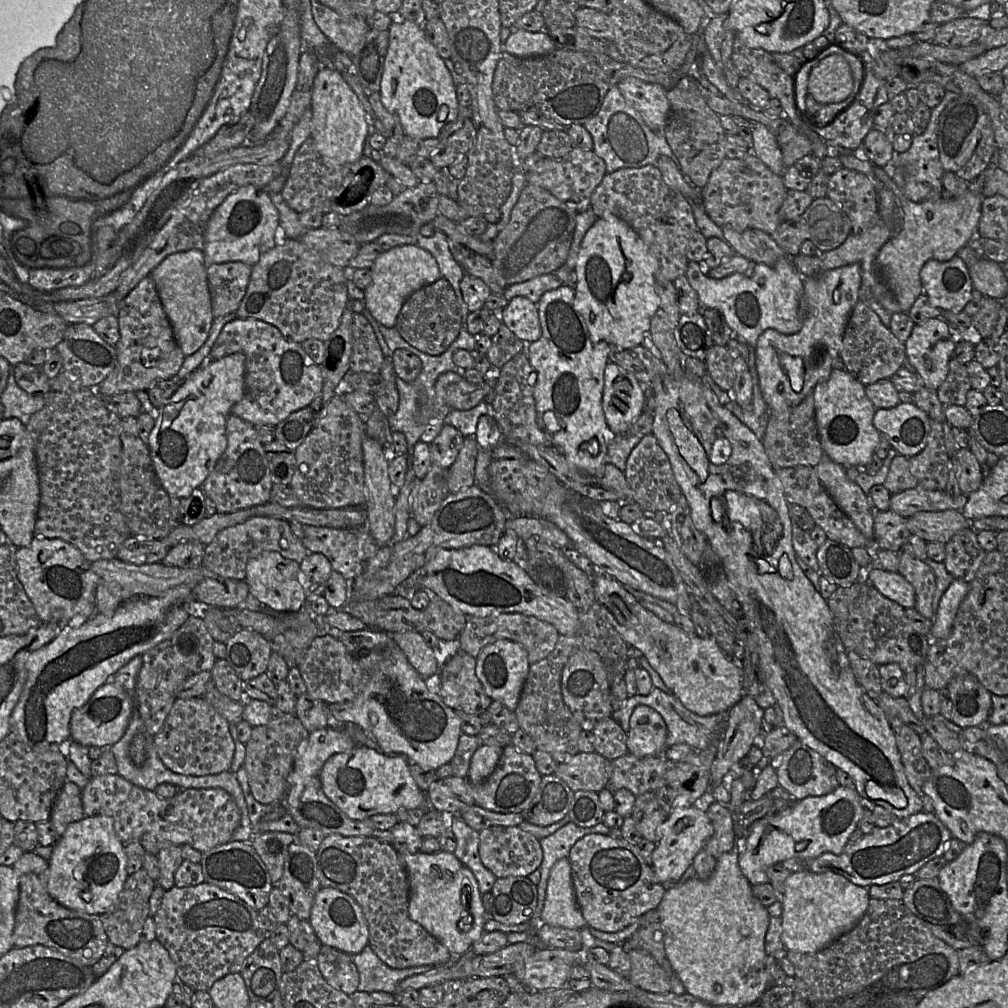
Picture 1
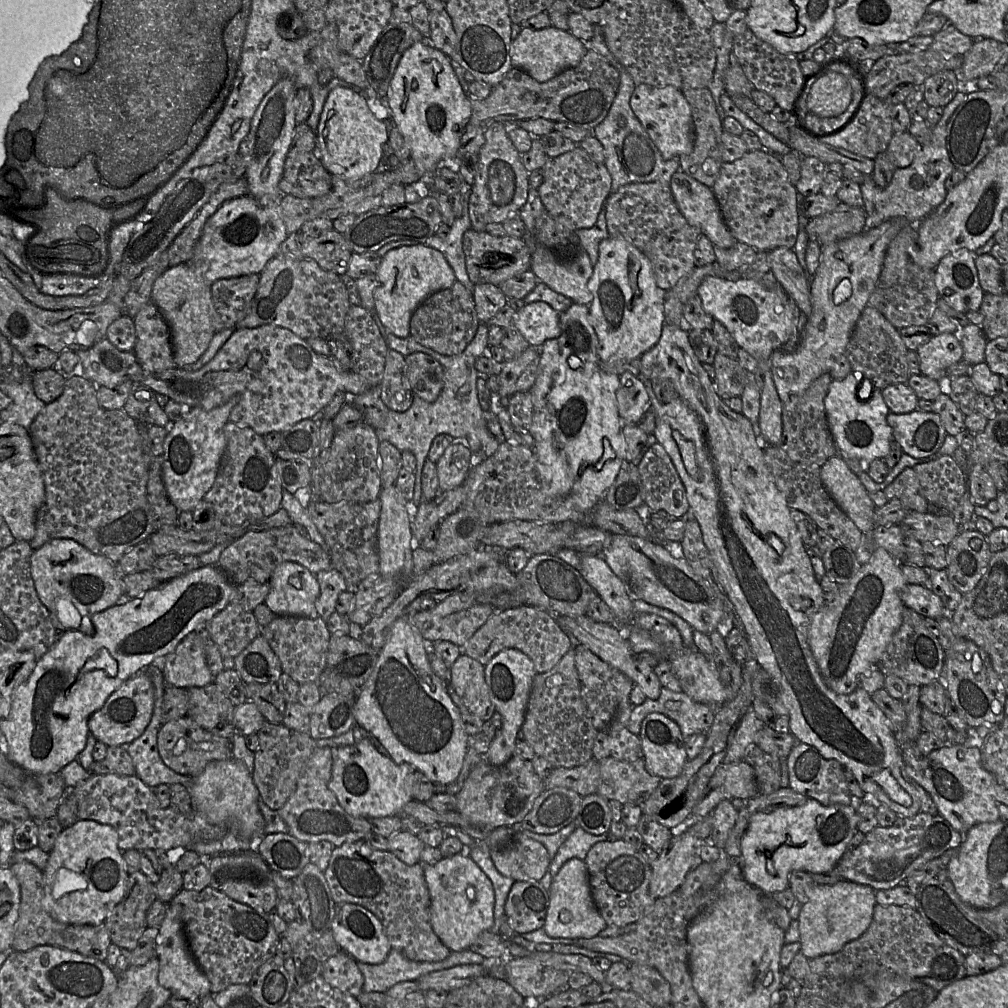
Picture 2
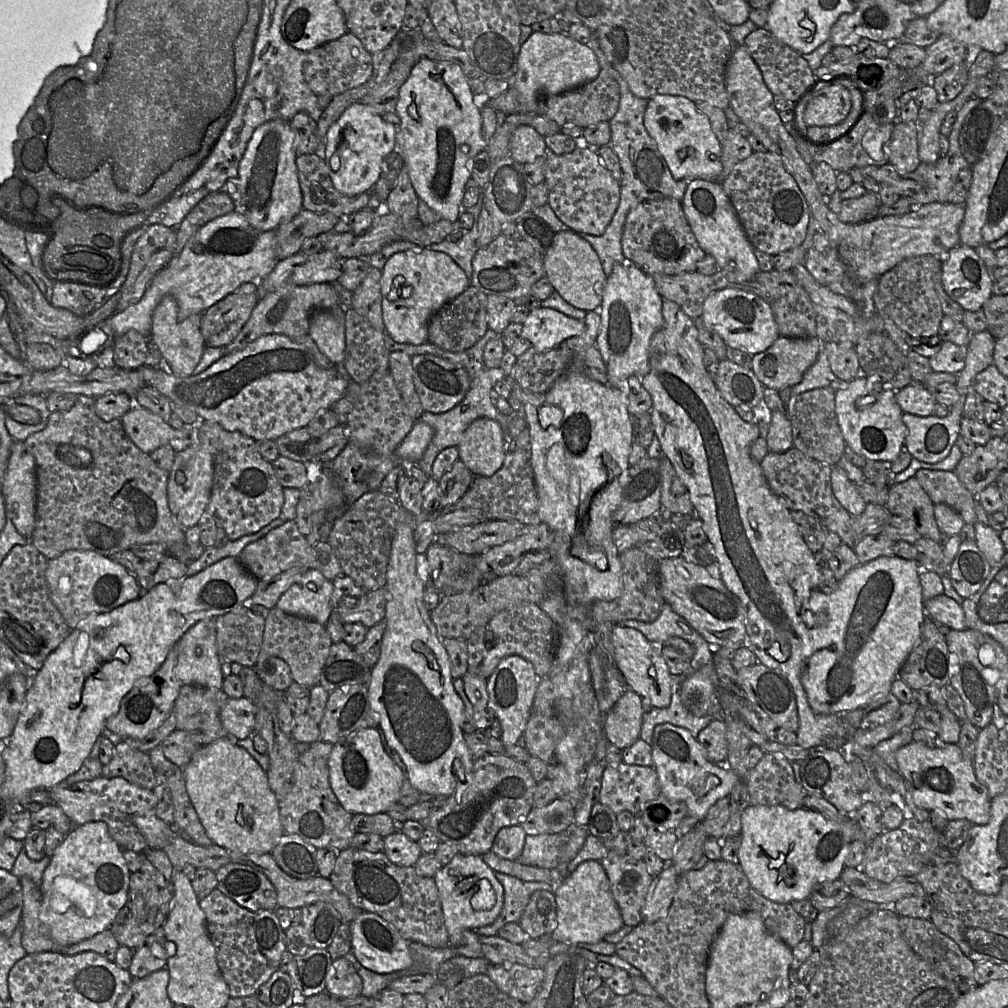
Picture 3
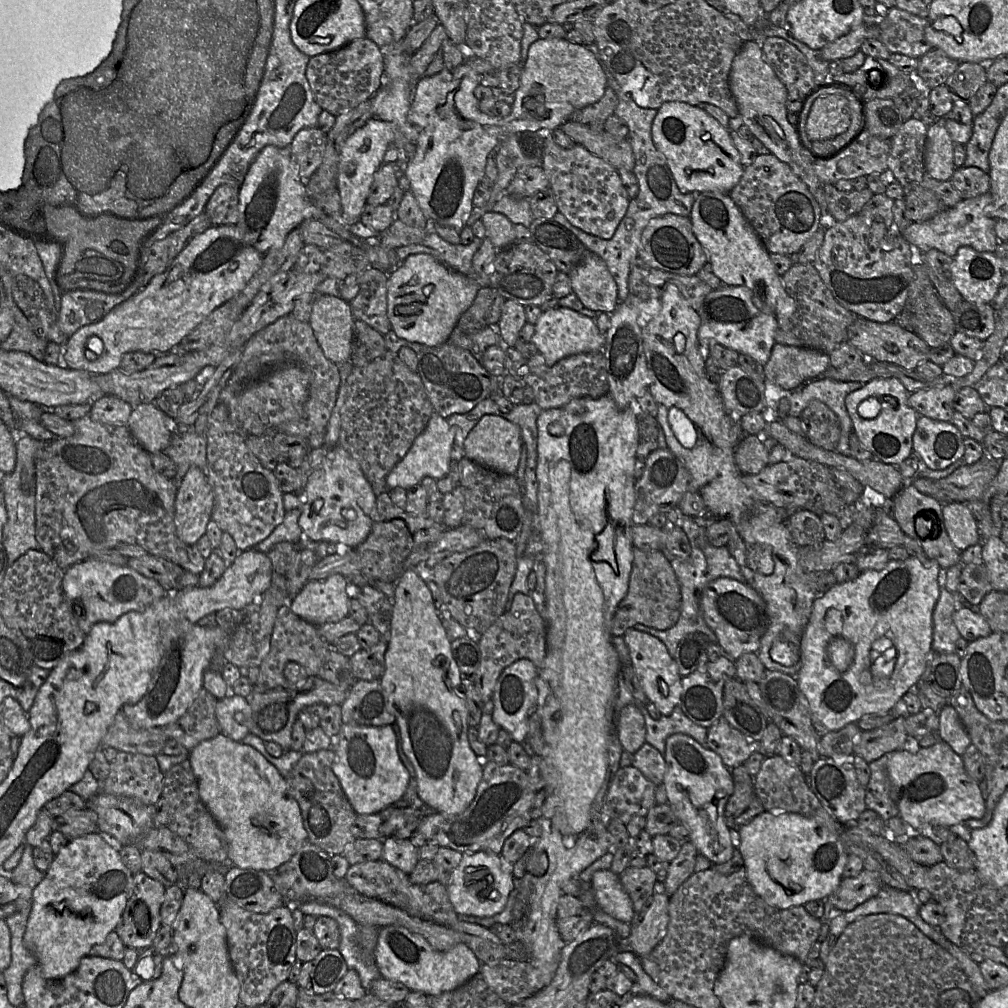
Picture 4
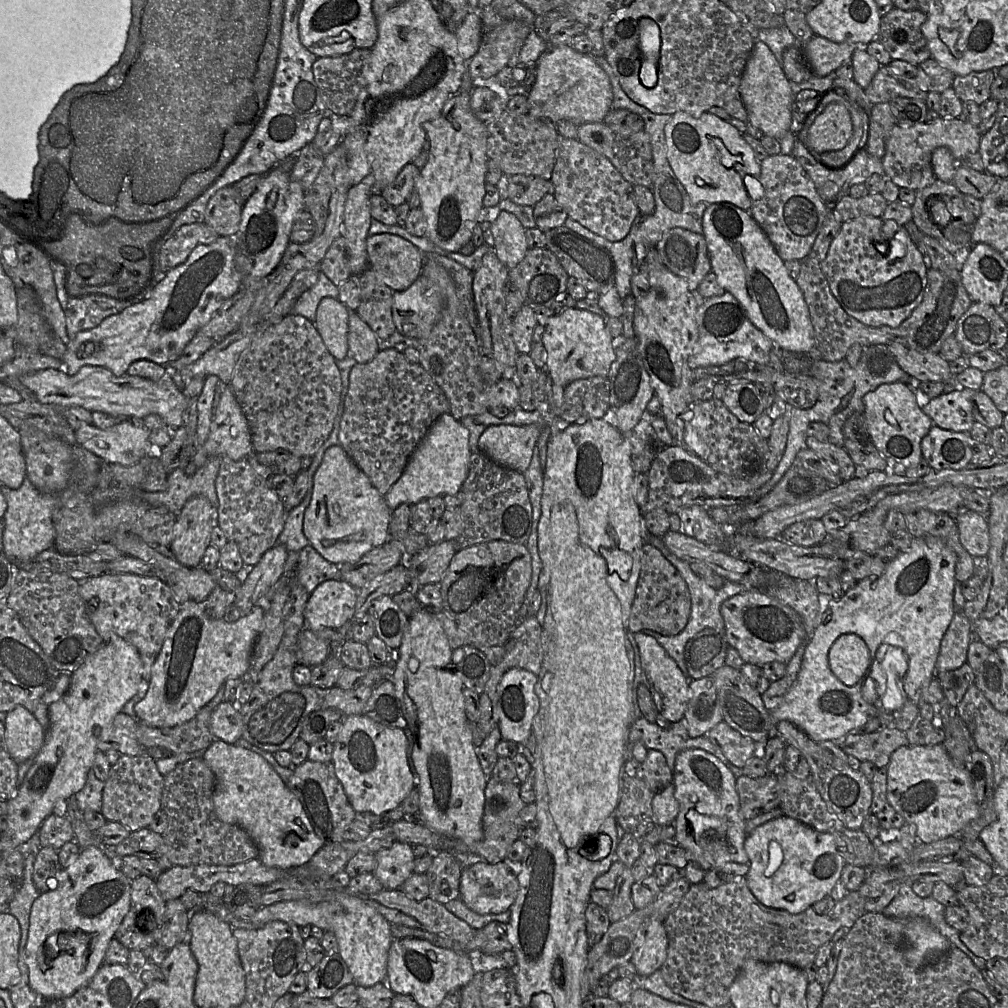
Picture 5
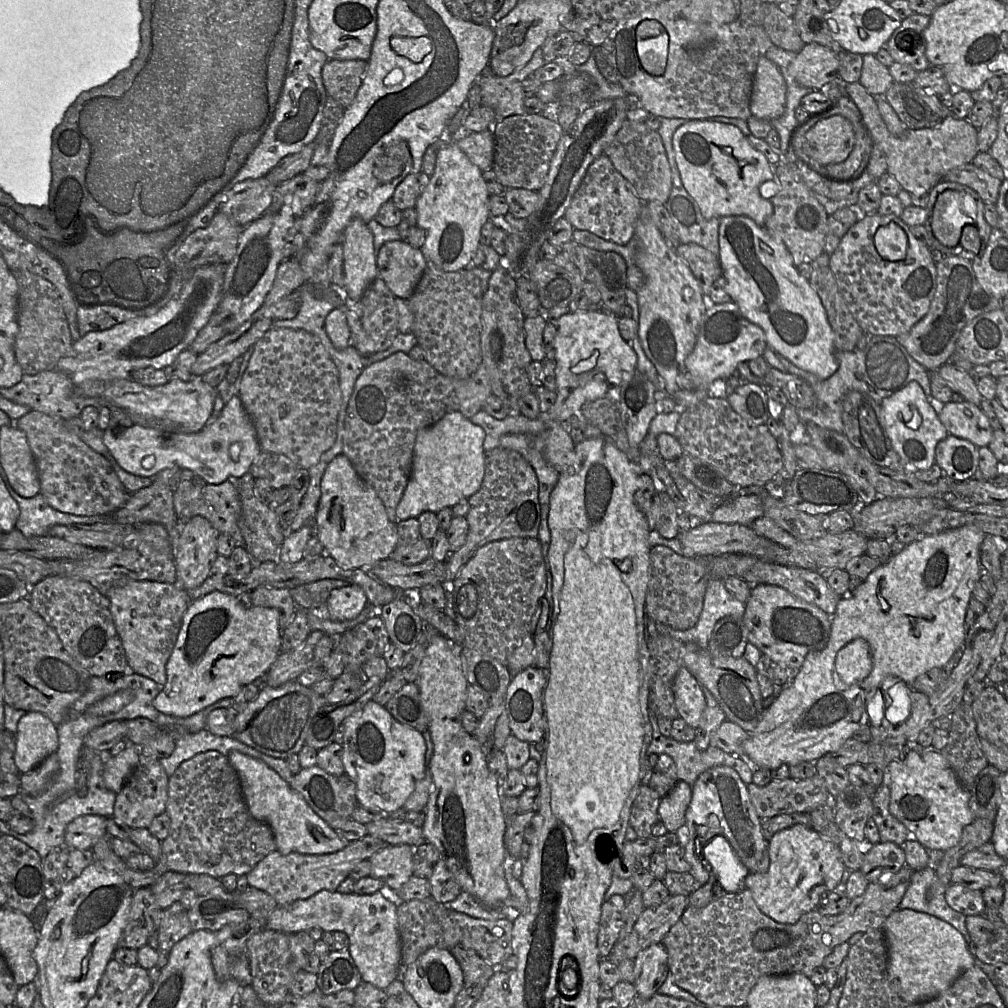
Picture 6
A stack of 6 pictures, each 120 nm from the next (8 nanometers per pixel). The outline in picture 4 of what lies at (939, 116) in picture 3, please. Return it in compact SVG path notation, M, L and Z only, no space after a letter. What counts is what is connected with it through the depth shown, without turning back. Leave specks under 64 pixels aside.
M937 119L928 126L924 160L925 170L929 176L940 181L951 180L956 170L954 143L943 119Z

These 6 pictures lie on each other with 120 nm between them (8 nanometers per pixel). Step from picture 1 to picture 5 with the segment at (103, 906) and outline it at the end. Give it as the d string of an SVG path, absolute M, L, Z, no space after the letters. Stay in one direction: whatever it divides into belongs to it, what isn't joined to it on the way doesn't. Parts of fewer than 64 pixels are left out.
M96 846L82 848L77 858L55 875L55 888L41 893L33 902L24 962L29 971L30 986L42 1000L73 995L89 983L104 964L110 941L115 938L130 909L131 881L111 861L110 856Z

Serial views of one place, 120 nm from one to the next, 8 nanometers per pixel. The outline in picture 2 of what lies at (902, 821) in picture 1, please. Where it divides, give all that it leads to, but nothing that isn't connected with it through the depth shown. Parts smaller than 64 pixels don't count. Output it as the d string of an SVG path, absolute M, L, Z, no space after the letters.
M919 812L913 817L897 817L890 827L876 826L867 833L862 843L854 850L847 851L835 866L840 877L847 881L866 885L877 890L885 890L904 884L913 871L921 868L927 862L939 857L948 849L958 849L965 833L955 830L950 823L940 816Z

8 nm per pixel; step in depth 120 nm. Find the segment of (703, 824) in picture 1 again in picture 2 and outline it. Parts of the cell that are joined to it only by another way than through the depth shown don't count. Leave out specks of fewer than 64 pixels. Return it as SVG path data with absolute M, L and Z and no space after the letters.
M686 831L673 835L669 844L659 853L658 858L650 865L651 879L649 894L656 900L676 891L684 882L691 864L697 854L696 839Z

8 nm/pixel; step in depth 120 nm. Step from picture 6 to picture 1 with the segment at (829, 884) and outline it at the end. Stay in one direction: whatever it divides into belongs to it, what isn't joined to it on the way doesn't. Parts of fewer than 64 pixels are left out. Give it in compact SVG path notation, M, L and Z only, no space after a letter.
M839 785L824 796L808 796L792 803L787 809L765 815L755 821L747 835L736 840L733 850L739 854L739 867L752 884L769 883L767 869L789 859L811 860L823 853L840 854L851 833L859 827L864 808L855 789Z

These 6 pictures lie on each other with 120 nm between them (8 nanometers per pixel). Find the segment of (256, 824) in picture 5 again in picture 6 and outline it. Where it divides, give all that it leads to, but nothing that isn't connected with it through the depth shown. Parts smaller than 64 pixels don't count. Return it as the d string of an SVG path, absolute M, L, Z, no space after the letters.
M231 751L227 758L239 776L242 794L249 813L256 820L270 826L276 842L276 851L280 854L331 854L342 850L349 843L324 822L303 797L262 760L238 751Z

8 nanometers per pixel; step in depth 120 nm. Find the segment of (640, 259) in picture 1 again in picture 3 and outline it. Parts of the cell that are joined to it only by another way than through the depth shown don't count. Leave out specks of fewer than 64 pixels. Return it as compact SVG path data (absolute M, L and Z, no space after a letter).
M631 261L616 264L609 276L607 276L599 314L601 316L601 329L596 346L599 349L602 360L606 366L610 384L627 380L630 376L643 377L650 370L649 347L653 335L663 326L662 296L656 290L652 276Z

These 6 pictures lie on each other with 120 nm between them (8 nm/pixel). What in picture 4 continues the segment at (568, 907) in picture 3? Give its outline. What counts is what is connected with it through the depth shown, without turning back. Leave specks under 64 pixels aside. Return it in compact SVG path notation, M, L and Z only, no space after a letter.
M610 869L598 870L593 873L590 885L599 909L618 921L632 924L636 914L619 876Z

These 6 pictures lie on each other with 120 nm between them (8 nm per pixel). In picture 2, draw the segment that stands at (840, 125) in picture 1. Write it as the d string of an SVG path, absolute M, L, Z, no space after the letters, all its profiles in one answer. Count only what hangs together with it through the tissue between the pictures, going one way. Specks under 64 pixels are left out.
M866 93L857 112L843 130L837 134L825 136L819 141L873 160L887 150L893 136L894 131L891 124L892 106L888 101Z

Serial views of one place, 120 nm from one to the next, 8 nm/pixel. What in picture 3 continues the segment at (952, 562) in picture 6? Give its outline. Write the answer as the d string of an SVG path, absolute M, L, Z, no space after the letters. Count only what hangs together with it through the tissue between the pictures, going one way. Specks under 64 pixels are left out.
M896 555L879 557L851 570L834 592L826 594L818 589L811 594L808 610L813 614L826 611L829 615L826 625L809 628L811 651L801 673L801 682L814 712L843 715L891 693L891 685L917 644L926 617L919 579L921 570L915 560Z

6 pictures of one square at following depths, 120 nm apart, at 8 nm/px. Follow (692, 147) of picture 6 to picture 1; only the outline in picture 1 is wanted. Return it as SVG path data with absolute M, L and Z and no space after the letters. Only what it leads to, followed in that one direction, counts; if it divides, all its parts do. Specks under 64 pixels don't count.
M634 77L621 80L617 87L645 124L653 131L663 134L670 115L668 90L661 85L646 83Z

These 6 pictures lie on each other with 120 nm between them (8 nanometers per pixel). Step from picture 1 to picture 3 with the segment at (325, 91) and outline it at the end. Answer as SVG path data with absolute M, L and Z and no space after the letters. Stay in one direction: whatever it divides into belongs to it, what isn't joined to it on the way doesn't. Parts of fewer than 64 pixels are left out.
M362 103L350 105L328 129L325 136L324 161L334 187L342 194L356 196L371 192L381 176L382 162L396 148L398 126L385 121L381 114Z

